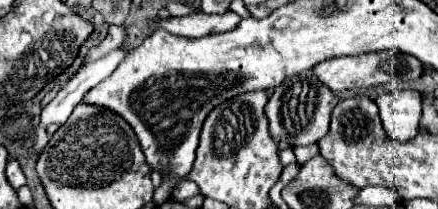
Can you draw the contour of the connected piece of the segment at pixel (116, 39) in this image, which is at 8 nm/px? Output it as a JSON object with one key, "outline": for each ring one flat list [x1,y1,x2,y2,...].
{"outline":[[110,25,109,27,107,37,98,46,90,49,88,55,83,59,81,67,89,62,102,58,123,43,126,36,123,25]]}

